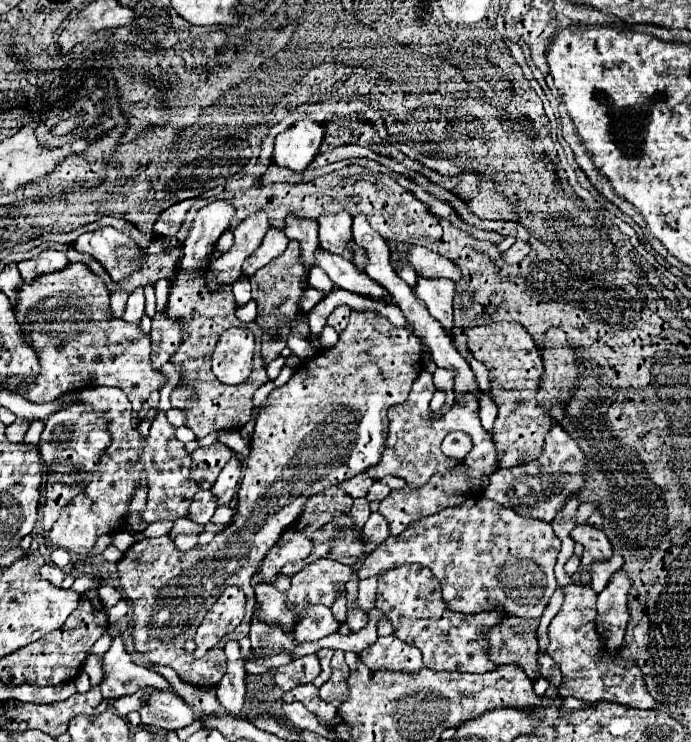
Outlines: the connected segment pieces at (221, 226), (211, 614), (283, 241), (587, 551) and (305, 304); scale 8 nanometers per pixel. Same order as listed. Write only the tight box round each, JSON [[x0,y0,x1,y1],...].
[[178,199,236,271],[194,587,246,657],[244,229,288,277],[570,525,612,567],[300,287,324,313]]

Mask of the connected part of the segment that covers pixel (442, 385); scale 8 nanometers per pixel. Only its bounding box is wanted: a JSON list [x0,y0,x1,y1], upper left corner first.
[434,369,454,393]

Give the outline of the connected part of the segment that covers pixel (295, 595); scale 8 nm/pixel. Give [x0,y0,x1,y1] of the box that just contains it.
[254,559,354,633]

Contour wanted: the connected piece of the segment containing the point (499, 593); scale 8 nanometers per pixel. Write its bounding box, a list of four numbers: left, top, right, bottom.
[358,497,560,619]

